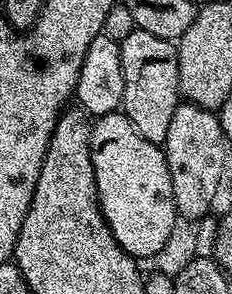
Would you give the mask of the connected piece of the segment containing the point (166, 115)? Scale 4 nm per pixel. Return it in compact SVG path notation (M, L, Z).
M135 29L120 43L122 47L122 71L124 72L124 96L121 113L149 142L165 143L168 124L172 124L172 112L180 105L178 92L178 48L171 39L152 36L152 32Z

